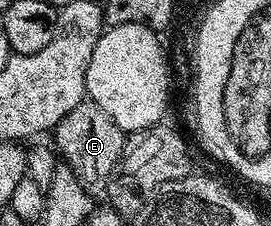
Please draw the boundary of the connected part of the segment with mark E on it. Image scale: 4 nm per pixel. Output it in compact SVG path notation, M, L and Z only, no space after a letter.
M83 99L52 131L53 144L61 160L70 166L78 176L78 182L91 191L102 191L114 173L114 168L122 160L122 150L126 148L127 134L119 127L95 101Z

